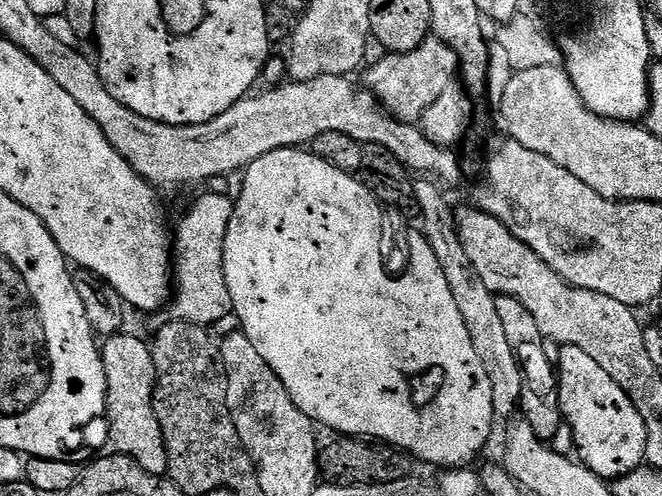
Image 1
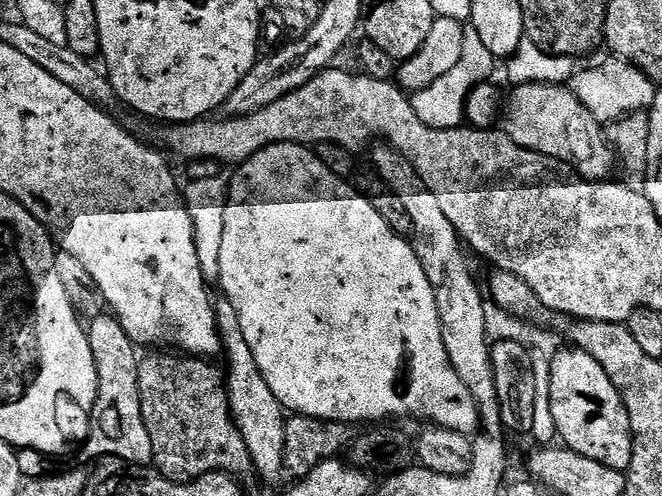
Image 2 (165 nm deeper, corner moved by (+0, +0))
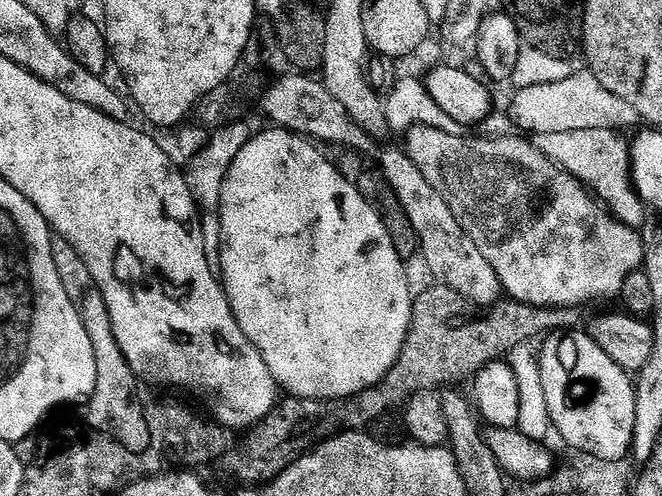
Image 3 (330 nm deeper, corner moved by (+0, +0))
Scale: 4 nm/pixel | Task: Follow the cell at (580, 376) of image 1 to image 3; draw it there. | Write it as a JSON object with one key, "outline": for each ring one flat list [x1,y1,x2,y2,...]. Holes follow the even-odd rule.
{"outline":[[552,334,543,341,544,349,538,352,538,363,540,365,540,378,542,380,542,390,546,396,546,406,548,407,548,416,552,419,552,428,560,431,560,436,569,444,569,449,575,451,584,451,586,454,592,454,595,458,606,460,623,460,631,453,632,435,634,434,634,418,636,417,636,386,633,377,624,371,622,366,618,366,618,362,614,362,614,358,610,358,610,354,606,354,606,350,602,350,602,346,598,346,598,342,594,342,592,337,587,334,581,336,572,336,576,334]]}

